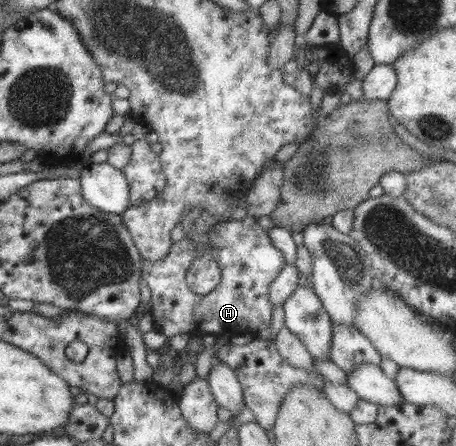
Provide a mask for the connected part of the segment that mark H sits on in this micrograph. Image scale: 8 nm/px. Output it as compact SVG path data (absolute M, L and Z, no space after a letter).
M247 215L240 221L221 221L212 231L208 231L208 244L212 260L218 264L221 272L221 280L217 287L214 287L207 295L197 295L186 285L185 274L194 262L194 257L199 255L196 247L186 240L172 244L170 252L156 262L148 262L142 259L142 276L146 286L150 290L150 314L153 321L152 330L162 334L166 339L176 334L190 333L192 335L210 334L212 336L227 335L232 340L244 339L249 332L267 328L271 321L271 302L268 302L267 290L272 280L284 268L285 261L268 237L258 225L257 219Z

